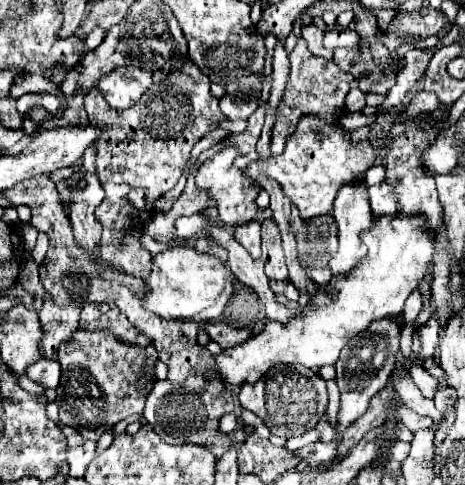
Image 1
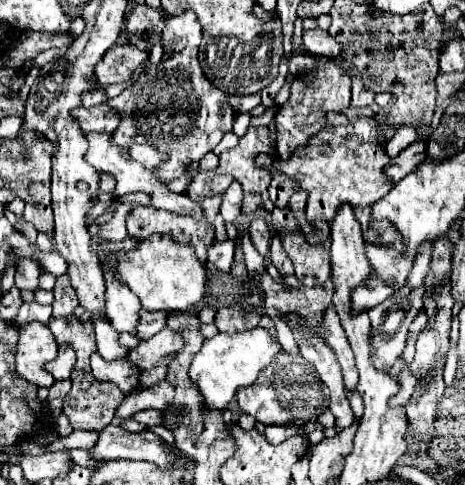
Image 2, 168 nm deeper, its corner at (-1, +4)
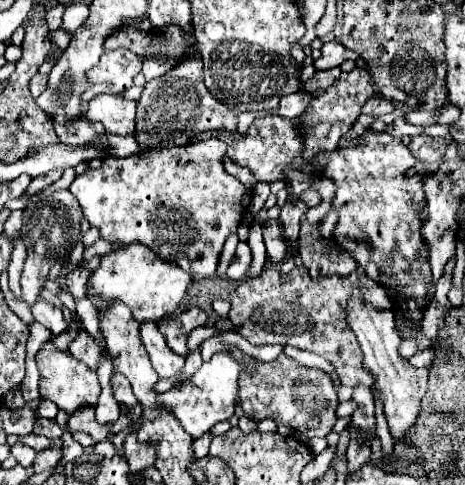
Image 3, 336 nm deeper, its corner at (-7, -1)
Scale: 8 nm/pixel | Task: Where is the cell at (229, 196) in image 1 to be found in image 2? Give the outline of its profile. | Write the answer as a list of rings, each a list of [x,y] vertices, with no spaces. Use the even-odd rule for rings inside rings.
[[[249,126],[249,132],[239,144],[219,156],[219,174],[231,174],[241,182],[243,192],[265,192],[271,182],[271,172],[255,166],[255,156],[261,152],[275,154],[275,146],[269,140],[269,126]]]

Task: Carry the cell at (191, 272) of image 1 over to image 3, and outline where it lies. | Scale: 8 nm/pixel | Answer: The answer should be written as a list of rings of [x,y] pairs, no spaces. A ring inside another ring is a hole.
[[[131,243],[101,257],[99,269],[89,277],[87,297],[95,309],[105,309],[115,299],[119,299],[133,311],[137,321],[159,321],[179,307],[191,283],[193,277],[185,273],[177,263],[163,263],[163,259],[147,245]]]

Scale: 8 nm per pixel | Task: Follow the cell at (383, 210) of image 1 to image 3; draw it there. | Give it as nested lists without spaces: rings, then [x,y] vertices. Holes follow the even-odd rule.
[[[419,135],[412,137],[409,145],[412,155],[417,159],[417,166],[407,171],[407,175],[425,173],[425,171],[437,171],[443,159],[443,151],[447,149],[447,139],[443,137],[429,137]]]

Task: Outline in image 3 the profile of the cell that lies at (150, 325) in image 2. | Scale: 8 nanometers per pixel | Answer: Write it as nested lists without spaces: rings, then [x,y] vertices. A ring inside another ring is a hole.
[[[191,307],[191,309],[181,311],[177,317],[163,317],[159,321],[159,331],[163,333],[171,351],[185,357],[187,355],[187,335],[195,327],[205,325],[205,321],[207,321],[207,315],[199,307]]]

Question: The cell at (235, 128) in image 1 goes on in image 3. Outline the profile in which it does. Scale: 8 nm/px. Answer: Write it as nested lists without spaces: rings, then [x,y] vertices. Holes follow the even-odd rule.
[[[307,91],[283,95],[278,106],[278,114],[288,119],[299,117],[305,111],[311,99],[312,95]]]

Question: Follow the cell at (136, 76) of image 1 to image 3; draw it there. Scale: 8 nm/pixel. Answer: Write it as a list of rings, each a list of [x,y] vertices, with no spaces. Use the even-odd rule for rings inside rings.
[[[127,49],[105,51],[101,55],[101,61],[87,73],[93,85],[83,93],[83,101],[91,101],[95,95],[101,95],[101,93],[117,95],[129,89],[133,85],[133,77],[143,67],[143,61],[145,61],[143,57]]]

